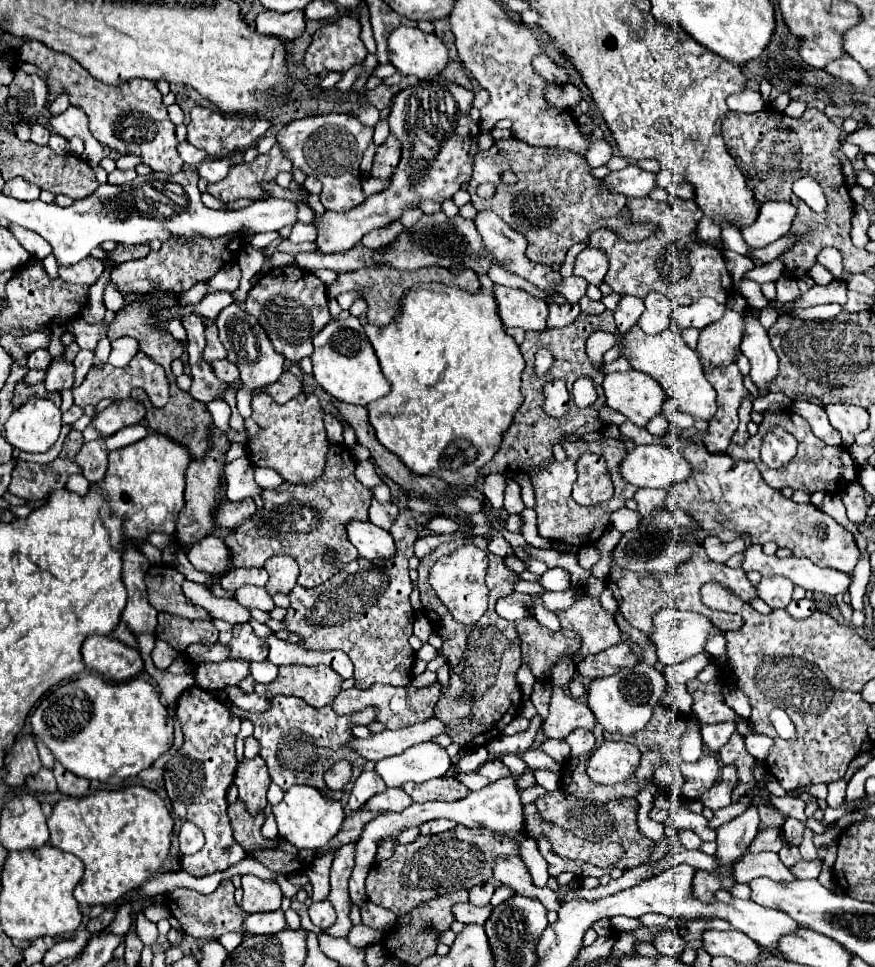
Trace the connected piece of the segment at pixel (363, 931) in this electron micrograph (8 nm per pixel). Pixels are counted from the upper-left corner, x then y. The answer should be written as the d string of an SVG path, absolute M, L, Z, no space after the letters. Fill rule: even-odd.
M356 924L346 940L348 940L354 948L368 948L368 946L372 946L372 944L380 944L380 942L382 942L382 934L376 932L374 928L364 926L364 924Z

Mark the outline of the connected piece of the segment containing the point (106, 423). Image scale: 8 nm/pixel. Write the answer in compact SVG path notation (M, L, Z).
M132 398L126 400L118 400L120 404L112 404L108 406L104 412L100 412L96 416L96 420L92 422L102 436L112 436L118 430L122 430L124 426L134 426L140 424L146 416L146 408Z

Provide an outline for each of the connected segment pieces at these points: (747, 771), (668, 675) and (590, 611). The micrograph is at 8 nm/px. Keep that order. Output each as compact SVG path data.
M732 734L732 738L728 740L725 748L719 751L718 758L720 758L722 764L734 764L738 768L740 786L734 788L734 792L732 792L732 803L738 802L740 796L744 796L750 788L754 788L752 766L754 766L756 760L746 752L744 738L738 736L738 734Z
M702 652L690 660L684 660L680 664L674 664L674 666L666 666L664 668L664 678L668 684L686 684L690 682L704 666L708 666L712 662L712 656Z
M588 592L578 596L570 608L558 610L556 616L562 628L580 632L582 636L580 654L582 656L598 654L600 650L606 650L612 644L622 642L614 616L604 612L598 598L592 598Z

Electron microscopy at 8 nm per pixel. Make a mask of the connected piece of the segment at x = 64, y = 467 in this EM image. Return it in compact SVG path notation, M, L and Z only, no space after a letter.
M70 430L60 456L52 464L32 464L18 460L12 472L12 482L8 492L20 496L24 500L42 500L48 498L52 492L66 488L66 480L72 474L80 474L82 468L76 464L76 454L82 448L82 432Z

